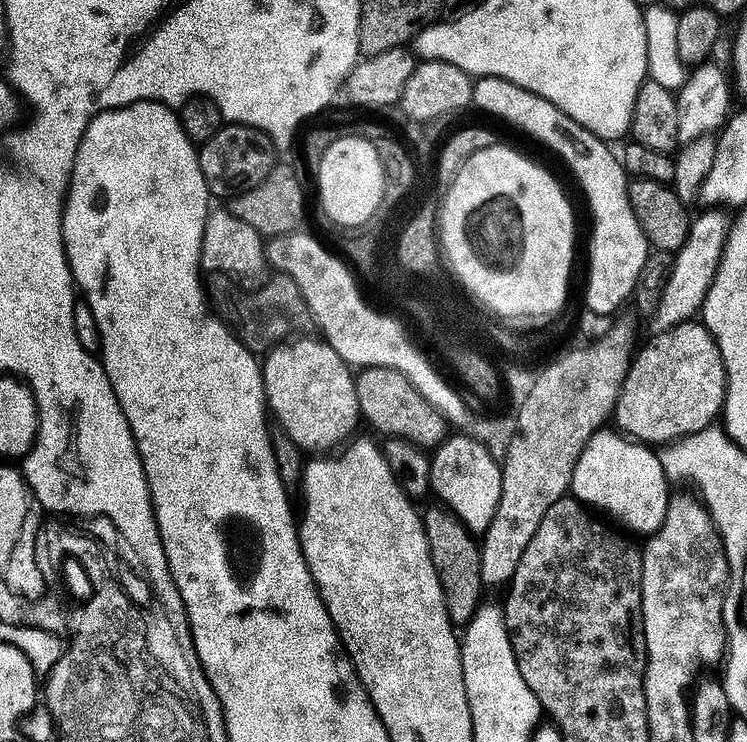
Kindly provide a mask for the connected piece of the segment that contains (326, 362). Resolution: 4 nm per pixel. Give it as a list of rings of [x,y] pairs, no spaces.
[[[320,338],[298,339],[273,348],[267,353],[268,361],[263,361],[266,404],[274,420],[276,415],[285,434],[298,447],[316,452],[312,454],[324,454],[339,449],[353,435],[360,420],[362,396],[356,390],[353,369],[330,345]]]

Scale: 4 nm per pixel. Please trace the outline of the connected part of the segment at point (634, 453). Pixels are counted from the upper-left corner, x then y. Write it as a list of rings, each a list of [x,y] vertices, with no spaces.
[[[603,428],[587,443],[575,468],[570,492],[581,503],[606,510],[628,529],[653,536],[659,532],[671,509],[668,484],[667,468],[651,447],[630,441],[615,429]]]

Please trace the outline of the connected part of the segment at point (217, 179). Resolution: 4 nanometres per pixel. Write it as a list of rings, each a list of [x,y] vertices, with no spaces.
[[[225,123],[218,134],[210,138],[210,142],[199,145],[198,151],[209,193],[213,197],[221,196],[225,202],[231,202],[237,196],[262,186],[262,182],[266,182],[266,178],[270,178],[270,174],[278,167],[276,143],[262,130],[245,124]]]

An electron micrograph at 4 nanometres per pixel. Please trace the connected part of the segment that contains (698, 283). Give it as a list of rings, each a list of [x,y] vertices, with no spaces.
[[[708,210],[705,216],[697,215],[692,221],[692,232],[684,243],[684,249],[675,253],[672,277],[664,288],[664,297],[660,300],[659,308],[654,312],[657,333],[668,332],[680,324],[689,323],[695,317],[692,315],[695,312],[697,315],[703,309],[704,299],[712,289],[714,278],[724,260],[724,247],[728,244],[730,223],[720,212],[723,211]]]

